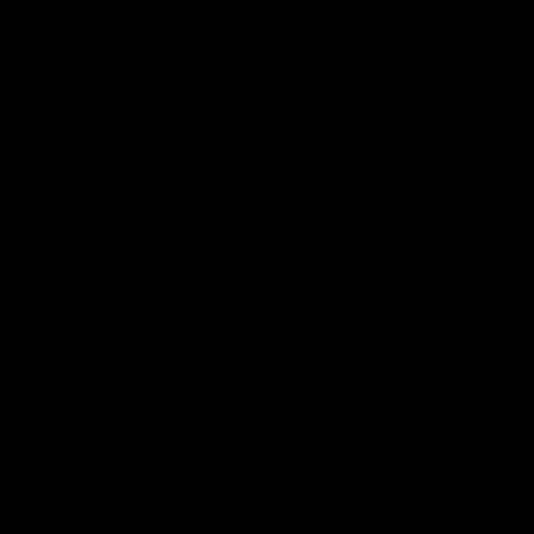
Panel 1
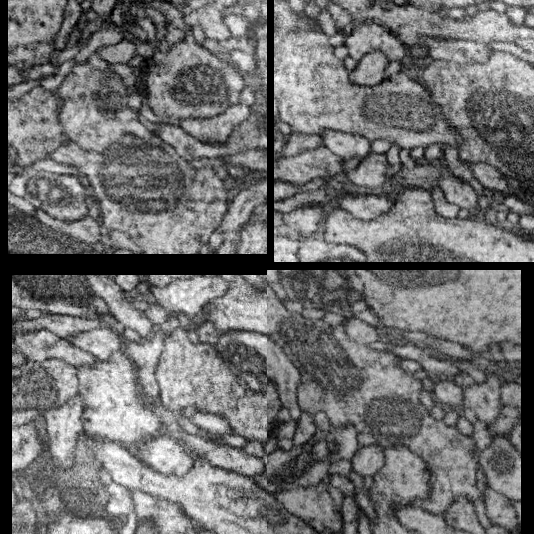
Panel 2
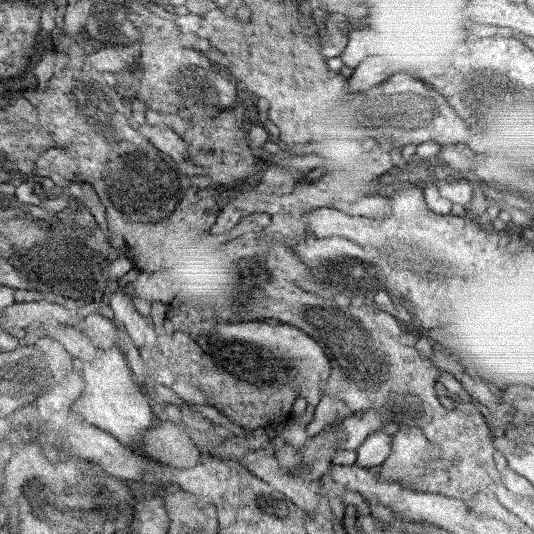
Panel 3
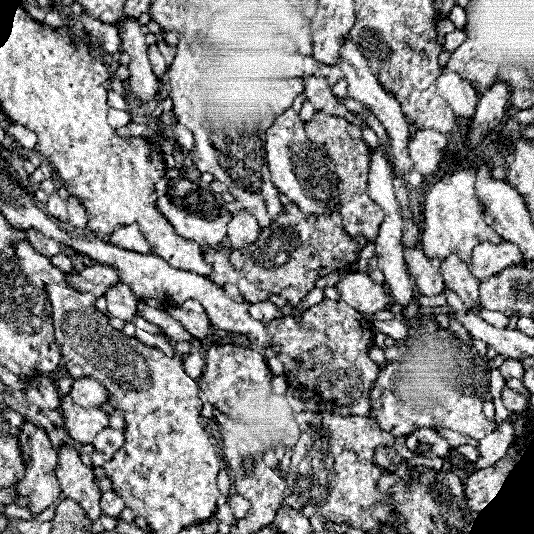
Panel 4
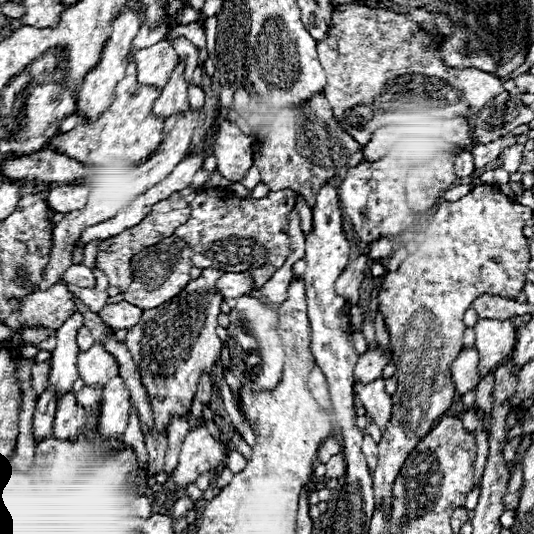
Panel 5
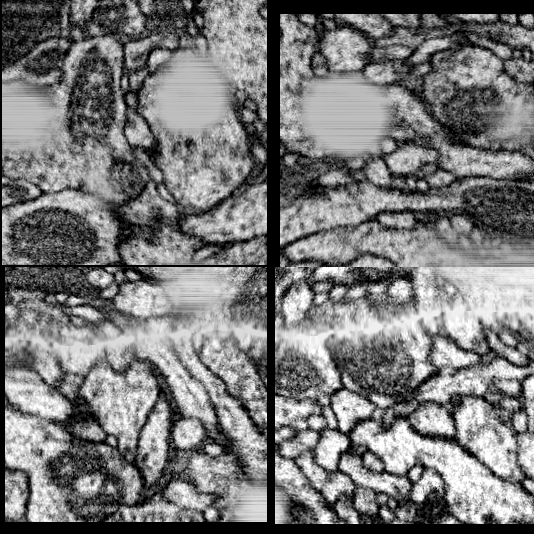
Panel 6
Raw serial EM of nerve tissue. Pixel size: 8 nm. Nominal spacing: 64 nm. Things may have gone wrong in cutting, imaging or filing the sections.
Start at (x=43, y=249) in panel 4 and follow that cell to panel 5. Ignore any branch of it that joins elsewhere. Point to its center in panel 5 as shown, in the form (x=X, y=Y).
(x=369, y=449)

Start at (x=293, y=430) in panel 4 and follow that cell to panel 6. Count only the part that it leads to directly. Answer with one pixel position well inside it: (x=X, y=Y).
(x=137, y=134)

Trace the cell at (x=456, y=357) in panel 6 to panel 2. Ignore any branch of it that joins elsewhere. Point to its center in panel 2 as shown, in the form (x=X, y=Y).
(x=447, y=392)

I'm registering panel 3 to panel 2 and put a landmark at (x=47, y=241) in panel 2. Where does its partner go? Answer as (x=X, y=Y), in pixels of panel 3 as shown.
(x=58, y=245)

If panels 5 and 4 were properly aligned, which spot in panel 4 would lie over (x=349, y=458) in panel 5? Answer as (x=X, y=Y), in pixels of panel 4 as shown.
(x=56, y=223)

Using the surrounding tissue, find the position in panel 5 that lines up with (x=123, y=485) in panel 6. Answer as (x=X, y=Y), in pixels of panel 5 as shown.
(x=22, y=141)

